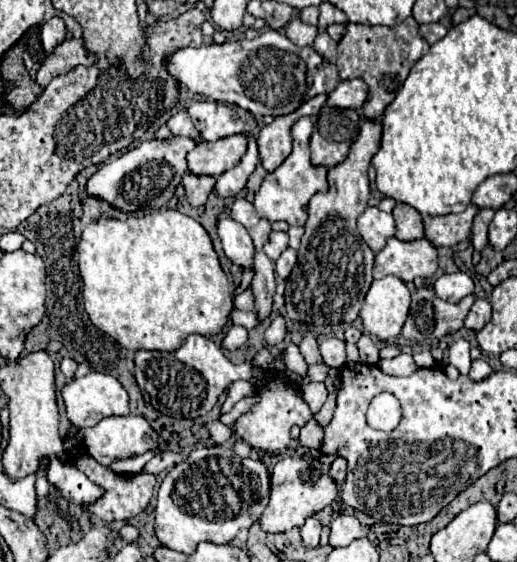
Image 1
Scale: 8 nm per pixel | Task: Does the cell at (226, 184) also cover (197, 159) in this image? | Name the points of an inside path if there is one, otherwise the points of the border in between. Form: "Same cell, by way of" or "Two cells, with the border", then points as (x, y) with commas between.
Two cells, with the border (217, 177), (240, 163), (248, 149), (248, 135)

